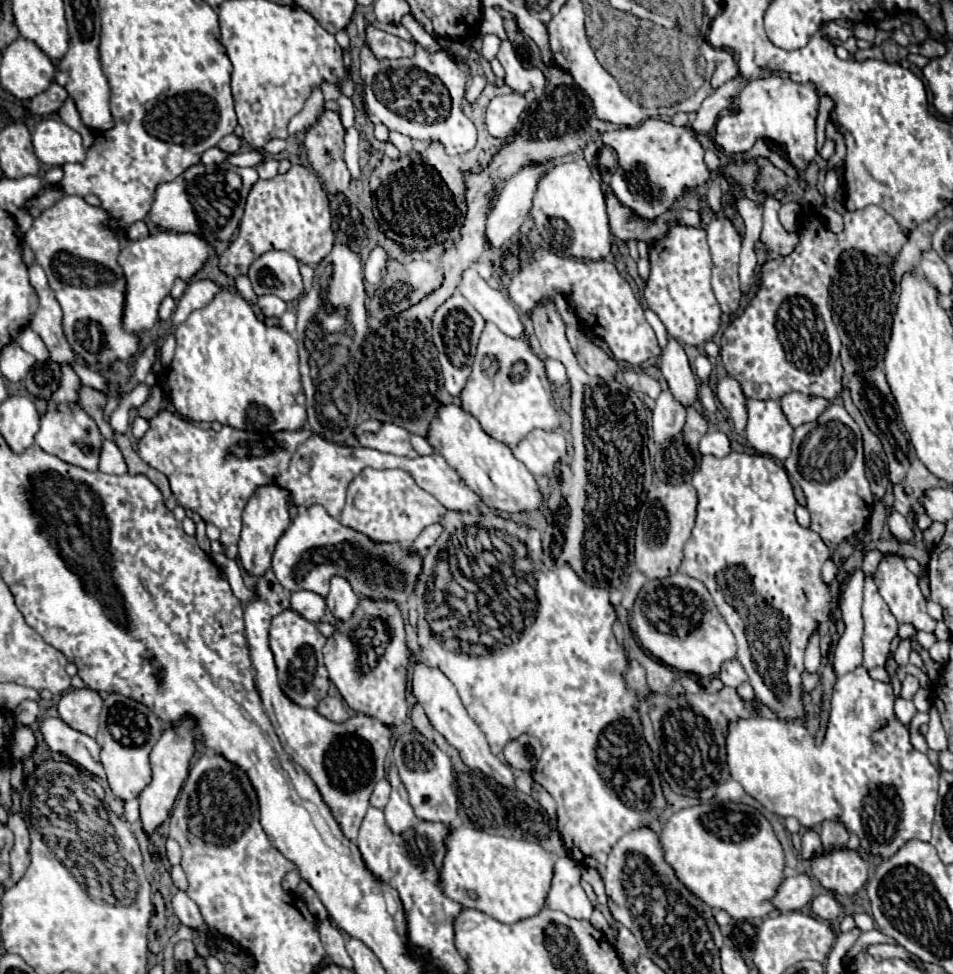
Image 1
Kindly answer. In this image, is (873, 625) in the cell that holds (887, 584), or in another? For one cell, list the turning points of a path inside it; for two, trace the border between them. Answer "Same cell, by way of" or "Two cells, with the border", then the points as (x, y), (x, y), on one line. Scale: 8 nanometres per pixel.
Two cells, with the border (873, 576), (874, 583), (882, 599), (888, 604), (892, 615), (894, 615), (899, 625)

